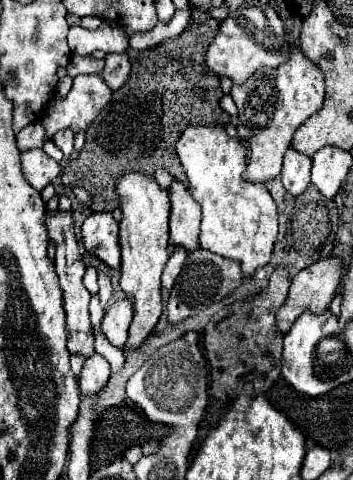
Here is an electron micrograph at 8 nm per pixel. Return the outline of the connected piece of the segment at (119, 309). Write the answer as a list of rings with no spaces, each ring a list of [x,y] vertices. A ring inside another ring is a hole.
[[[118,299],[102,319],[102,331],[114,347],[124,347],[128,339],[128,327],[132,323],[134,309],[130,299]]]

